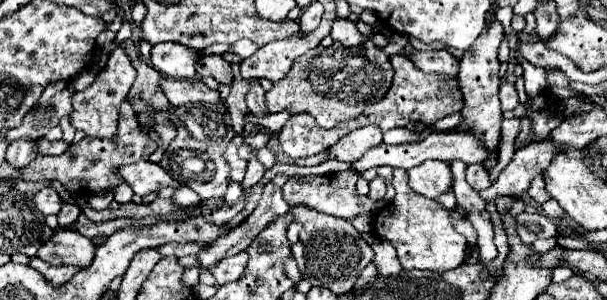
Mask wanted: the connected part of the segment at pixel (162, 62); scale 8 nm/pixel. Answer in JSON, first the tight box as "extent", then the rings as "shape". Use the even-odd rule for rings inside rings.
{"extent":[151,43,203,79],"shape":[[[159,43],[151,49],[153,67],[171,79],[195,79],[195,63],[203,53],[179,43]]]}

